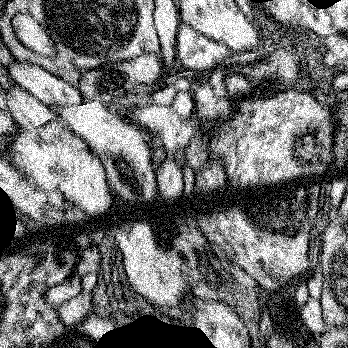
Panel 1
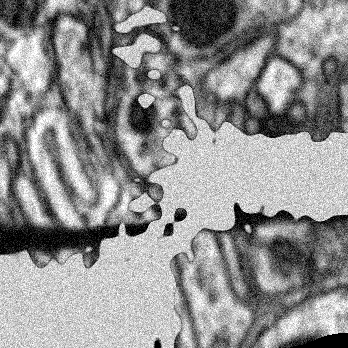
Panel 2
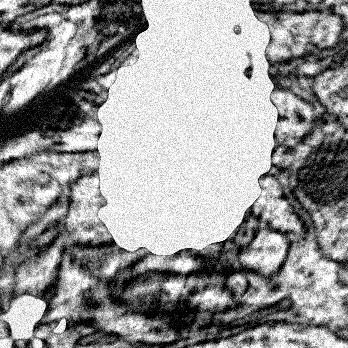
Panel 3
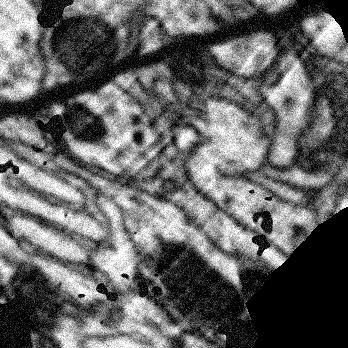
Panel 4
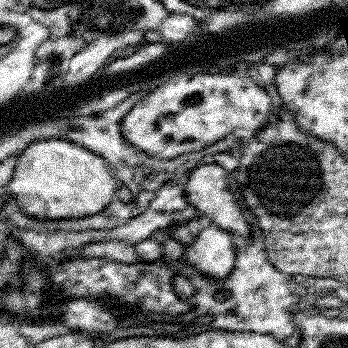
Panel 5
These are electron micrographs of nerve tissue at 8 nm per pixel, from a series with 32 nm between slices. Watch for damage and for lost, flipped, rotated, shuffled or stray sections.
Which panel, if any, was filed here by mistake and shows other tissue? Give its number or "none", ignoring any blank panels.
1

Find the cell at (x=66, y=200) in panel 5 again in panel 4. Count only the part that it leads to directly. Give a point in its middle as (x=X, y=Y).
(x=218, y=131)

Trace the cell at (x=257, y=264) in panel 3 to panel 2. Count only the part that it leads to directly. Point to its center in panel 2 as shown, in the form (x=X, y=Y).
(x=279, y=83)

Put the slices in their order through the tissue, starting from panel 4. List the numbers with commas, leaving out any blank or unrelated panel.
4, 2, 3, 5

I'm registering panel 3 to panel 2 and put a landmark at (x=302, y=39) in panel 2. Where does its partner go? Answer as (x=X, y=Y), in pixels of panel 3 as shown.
(x=307, y=266)

